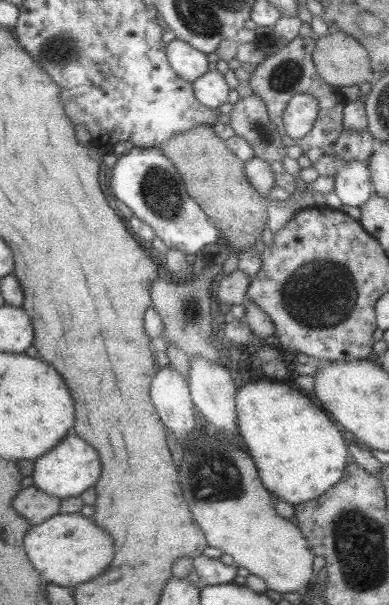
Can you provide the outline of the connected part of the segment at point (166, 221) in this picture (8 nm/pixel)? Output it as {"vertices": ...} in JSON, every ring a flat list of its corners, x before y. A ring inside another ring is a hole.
{"vertices":[[134,146,117,159,111,172,110,185,114,195,132,210,134,217,152,227,167,249,196,254,205,245,221,242,221,231,187,192,177,167,160,148]]}

